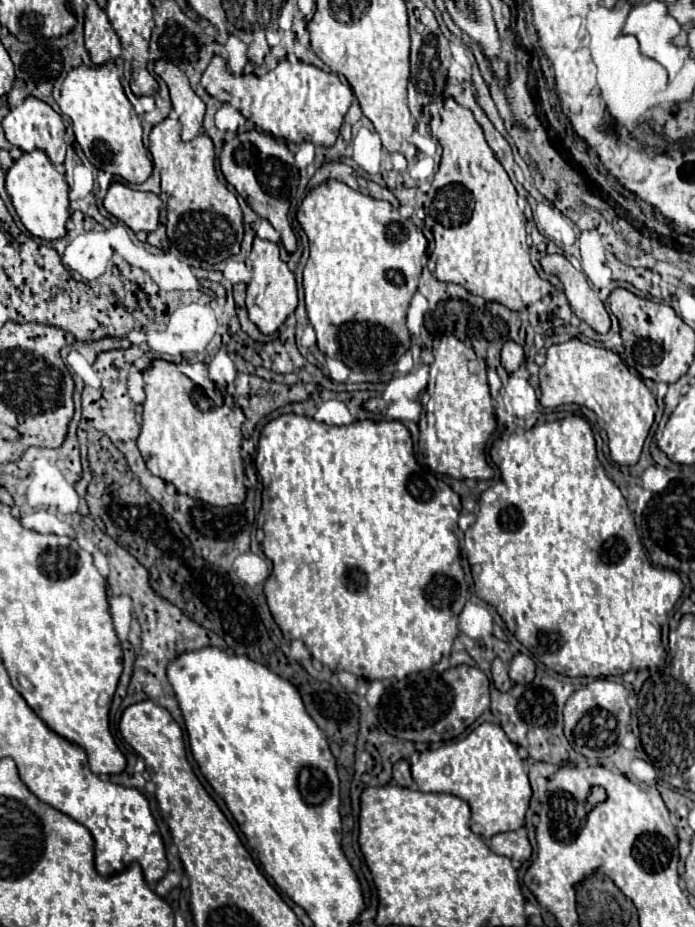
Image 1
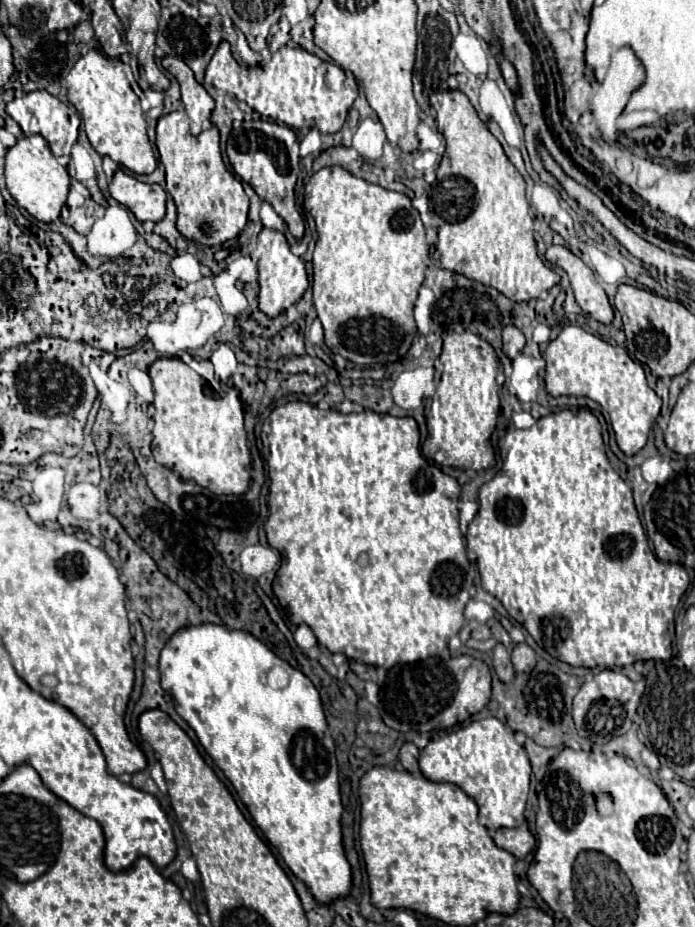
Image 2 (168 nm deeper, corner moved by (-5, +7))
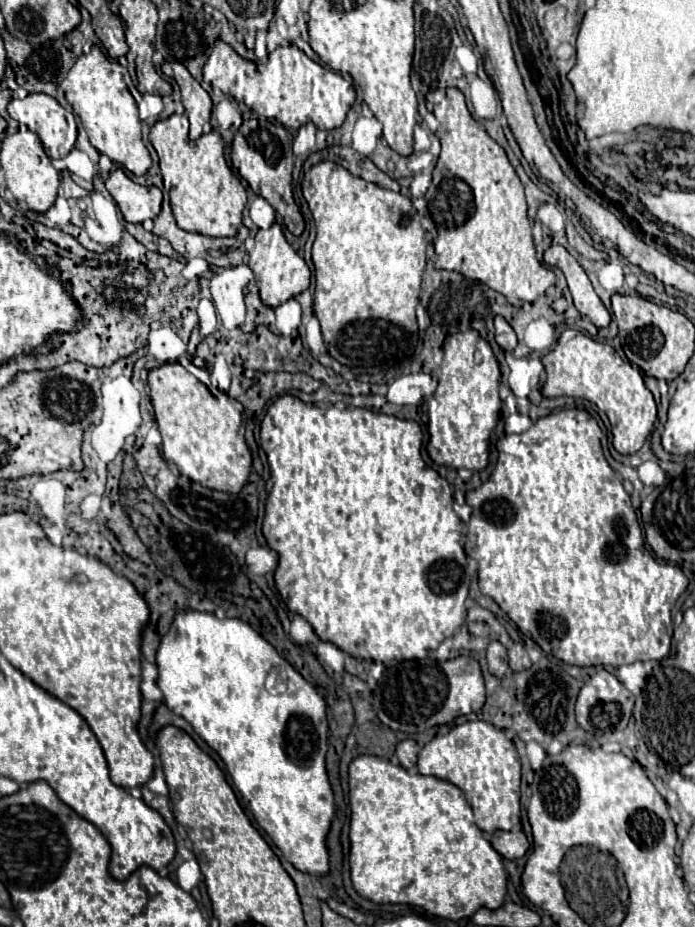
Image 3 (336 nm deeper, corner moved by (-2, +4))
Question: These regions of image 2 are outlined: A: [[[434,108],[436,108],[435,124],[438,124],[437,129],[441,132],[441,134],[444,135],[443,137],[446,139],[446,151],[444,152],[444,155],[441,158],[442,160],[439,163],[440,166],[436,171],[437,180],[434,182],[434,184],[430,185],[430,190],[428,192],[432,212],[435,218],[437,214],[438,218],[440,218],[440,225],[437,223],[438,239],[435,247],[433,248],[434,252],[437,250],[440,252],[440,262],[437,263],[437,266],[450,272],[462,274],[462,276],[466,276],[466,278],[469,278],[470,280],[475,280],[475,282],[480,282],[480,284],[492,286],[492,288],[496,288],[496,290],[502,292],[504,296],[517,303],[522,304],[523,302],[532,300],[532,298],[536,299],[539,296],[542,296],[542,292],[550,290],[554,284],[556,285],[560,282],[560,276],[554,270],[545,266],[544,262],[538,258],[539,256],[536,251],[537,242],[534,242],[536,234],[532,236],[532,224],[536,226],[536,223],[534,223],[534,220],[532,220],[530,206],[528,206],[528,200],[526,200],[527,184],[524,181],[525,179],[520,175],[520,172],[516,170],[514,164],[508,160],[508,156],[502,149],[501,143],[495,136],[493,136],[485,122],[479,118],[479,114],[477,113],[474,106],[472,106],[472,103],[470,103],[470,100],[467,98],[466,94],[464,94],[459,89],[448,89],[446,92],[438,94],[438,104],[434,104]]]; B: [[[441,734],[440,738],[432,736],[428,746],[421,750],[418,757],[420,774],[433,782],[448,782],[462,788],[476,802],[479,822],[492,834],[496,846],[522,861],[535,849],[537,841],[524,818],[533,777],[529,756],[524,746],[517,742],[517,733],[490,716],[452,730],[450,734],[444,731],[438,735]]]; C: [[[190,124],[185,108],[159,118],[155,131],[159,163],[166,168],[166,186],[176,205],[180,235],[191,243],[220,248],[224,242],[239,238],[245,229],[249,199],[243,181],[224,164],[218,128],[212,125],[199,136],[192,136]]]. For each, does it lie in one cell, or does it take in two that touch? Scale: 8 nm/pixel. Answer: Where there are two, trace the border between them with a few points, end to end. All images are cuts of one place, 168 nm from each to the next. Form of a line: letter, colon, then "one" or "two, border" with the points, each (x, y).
A: one
B: two, border (525, 824), (520, 824), (516, 827), (500, 827), (492, 834)
C: one

